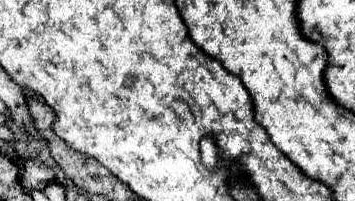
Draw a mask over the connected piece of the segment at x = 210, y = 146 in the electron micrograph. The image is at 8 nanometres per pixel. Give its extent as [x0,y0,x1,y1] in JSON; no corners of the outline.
[201,136,219,168]

